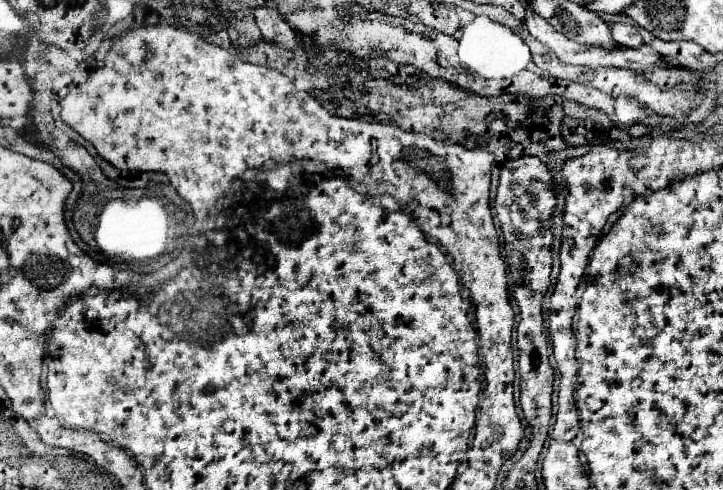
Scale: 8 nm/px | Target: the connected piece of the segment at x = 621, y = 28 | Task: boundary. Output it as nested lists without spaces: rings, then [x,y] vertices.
[[[613,23],[611,25],[611,33],[613,39],[621,45],[621,47],[631,47],[631,49],[639,49],[643,45],[643,39],[637,31],[635,25],[625,25],[625,23]]]

